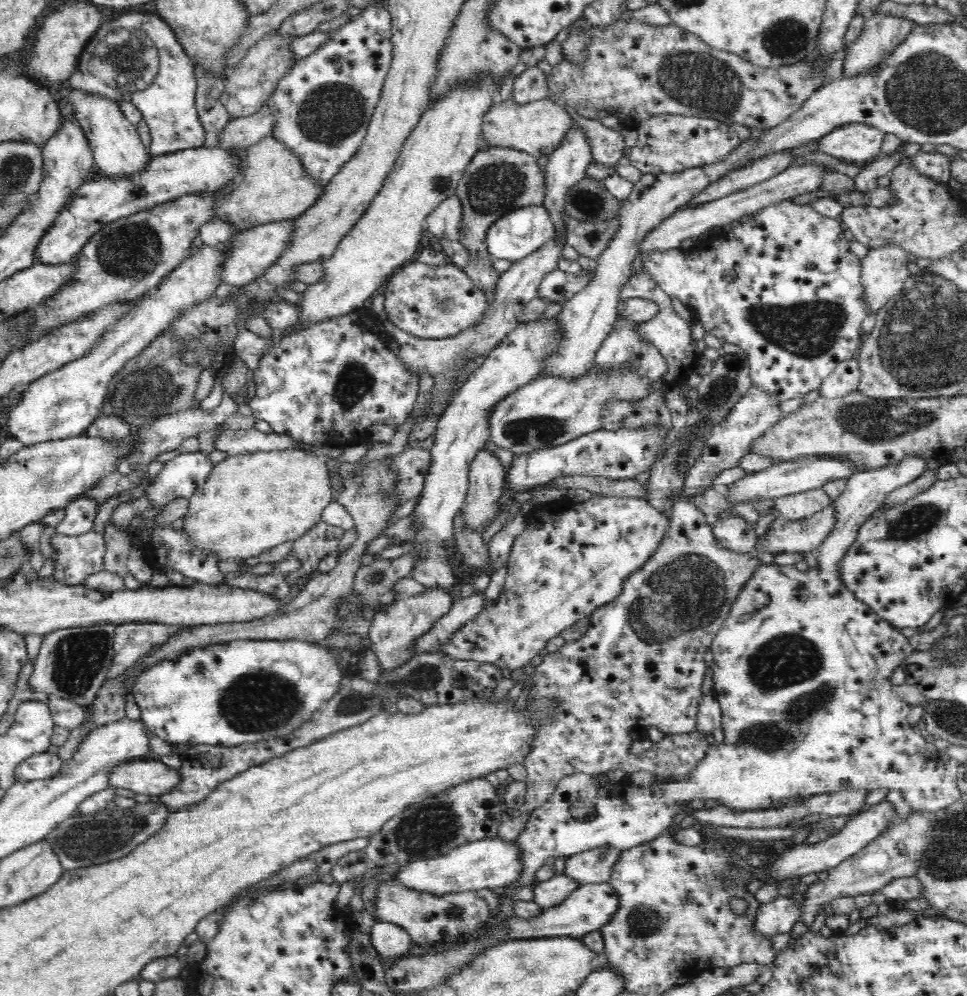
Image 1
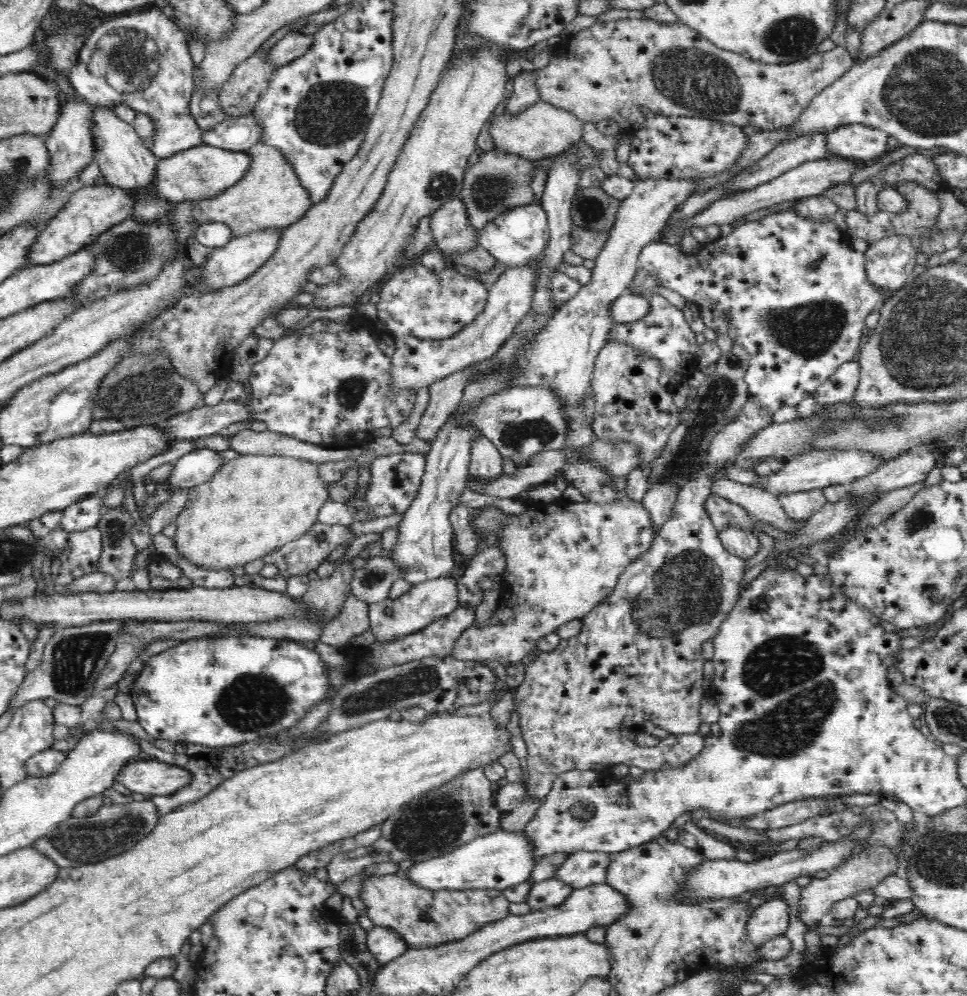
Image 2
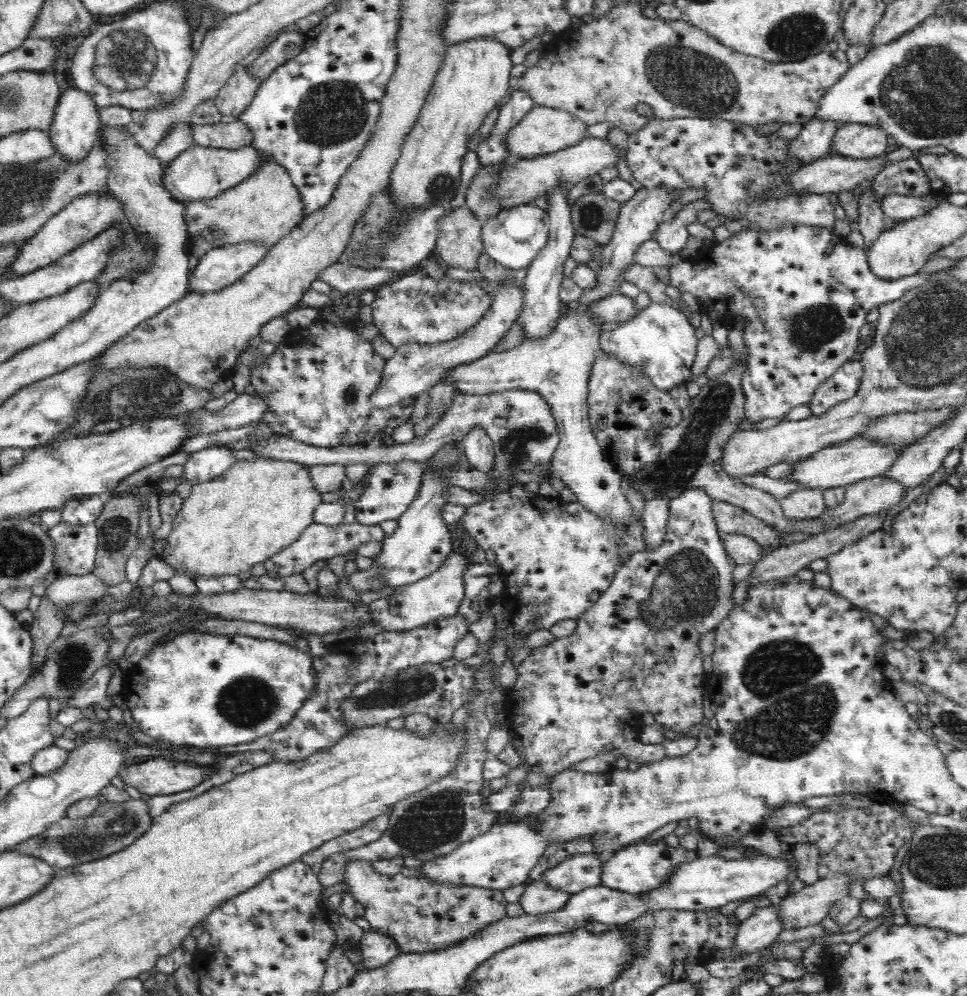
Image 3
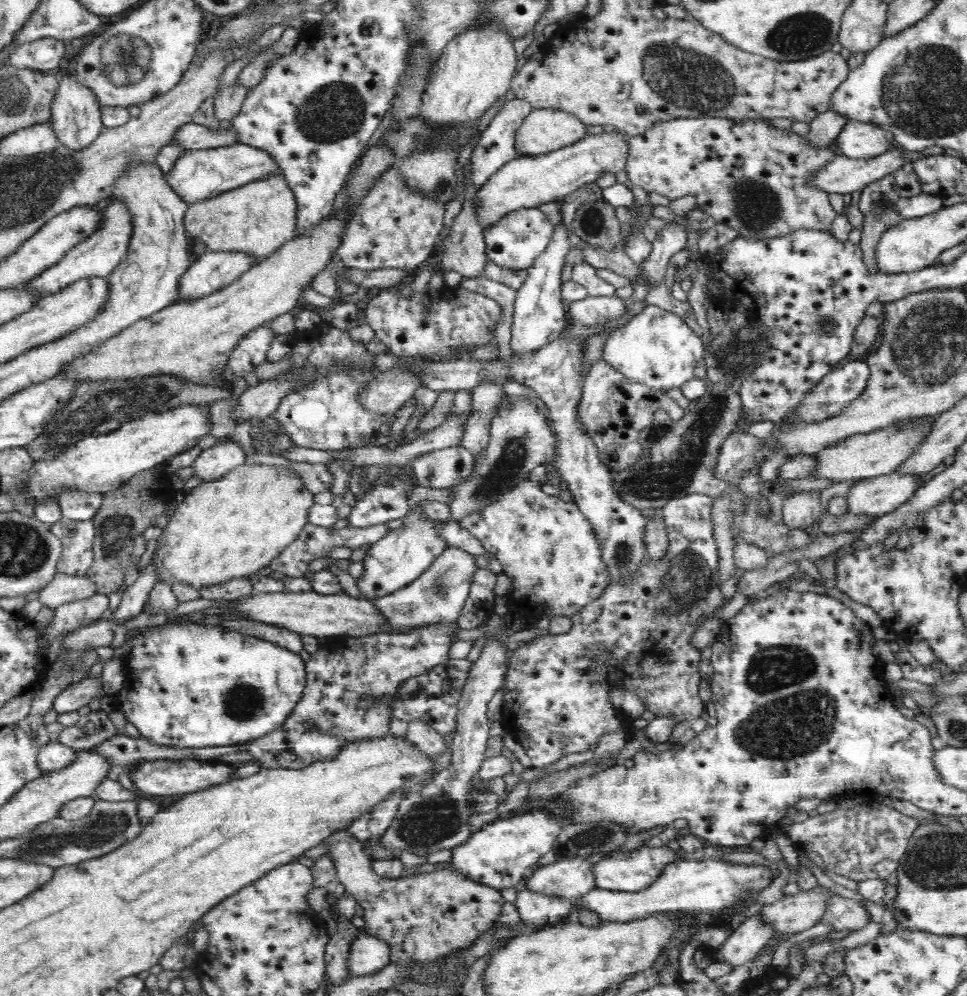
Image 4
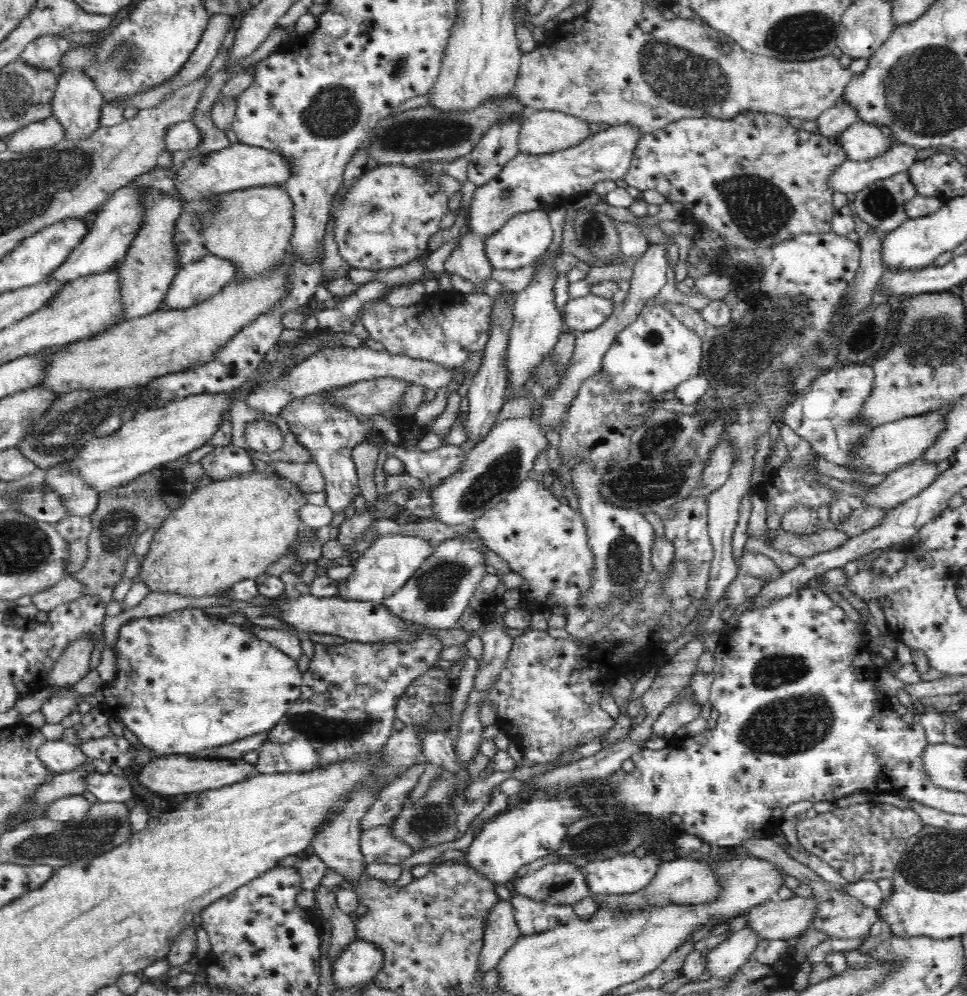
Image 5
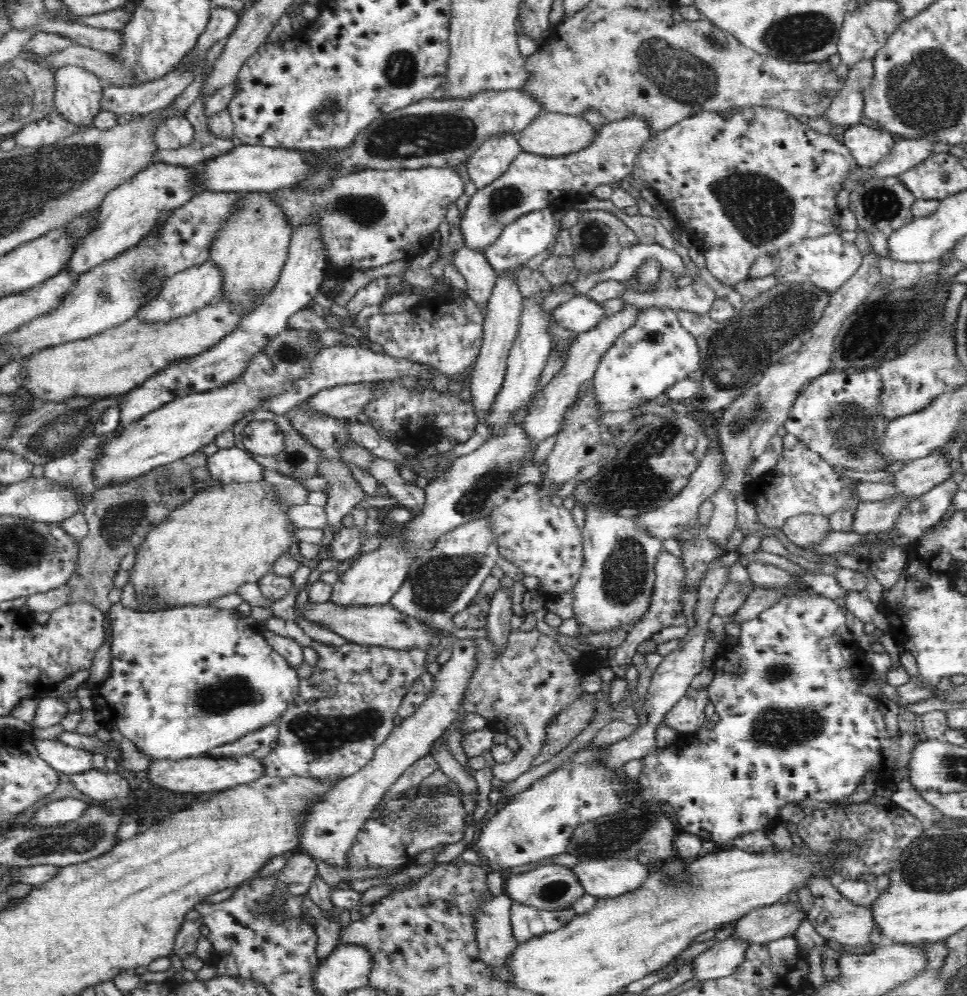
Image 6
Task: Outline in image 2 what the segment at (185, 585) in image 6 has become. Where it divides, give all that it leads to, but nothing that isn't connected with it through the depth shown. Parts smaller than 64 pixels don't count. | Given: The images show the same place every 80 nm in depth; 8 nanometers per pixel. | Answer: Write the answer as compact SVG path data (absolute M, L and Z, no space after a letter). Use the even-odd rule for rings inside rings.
M240 455L234 460L227 460L222 465L222 468L212 477L212 480L189 489L189 499L174 519L176 532L173 541L180 557L188 560L189 564L194 564L197 568L204 568L211 572L218 572L218 570L232 572L232 569L236 569L237 567L244 568L250 562L258 559L264 560L271 552L276 552L281 546L300 538L317 521L318 510L329 499L329 488L322 483L320 473L318 473L318 466L319 464L316 463L286 456Z

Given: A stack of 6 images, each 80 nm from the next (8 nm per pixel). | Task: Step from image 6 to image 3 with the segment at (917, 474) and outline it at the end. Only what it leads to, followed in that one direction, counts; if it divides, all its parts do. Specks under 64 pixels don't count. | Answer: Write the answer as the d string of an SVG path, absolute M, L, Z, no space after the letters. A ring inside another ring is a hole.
M885 475L847 485L842 504L828 510L825 524L841 527L861 516L877 515L890 510L904 498L907 488Z

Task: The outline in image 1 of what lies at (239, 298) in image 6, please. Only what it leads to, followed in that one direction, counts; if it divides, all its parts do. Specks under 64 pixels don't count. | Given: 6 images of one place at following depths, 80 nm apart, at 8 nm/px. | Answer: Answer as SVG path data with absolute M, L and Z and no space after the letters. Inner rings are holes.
M270 134L244 152L243 178L220 191L220 200L212 204L213 221L230 224L233 232L290 222L302 216L323 195L322 187L304 173L299 159Z

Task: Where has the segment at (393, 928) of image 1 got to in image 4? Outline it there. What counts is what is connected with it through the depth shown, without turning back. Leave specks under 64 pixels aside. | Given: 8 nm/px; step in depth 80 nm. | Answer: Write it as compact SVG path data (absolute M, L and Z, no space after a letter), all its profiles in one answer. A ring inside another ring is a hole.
M362 933L350 946L348 977L376 974L389 964L389 958L390 947L386 942Z

